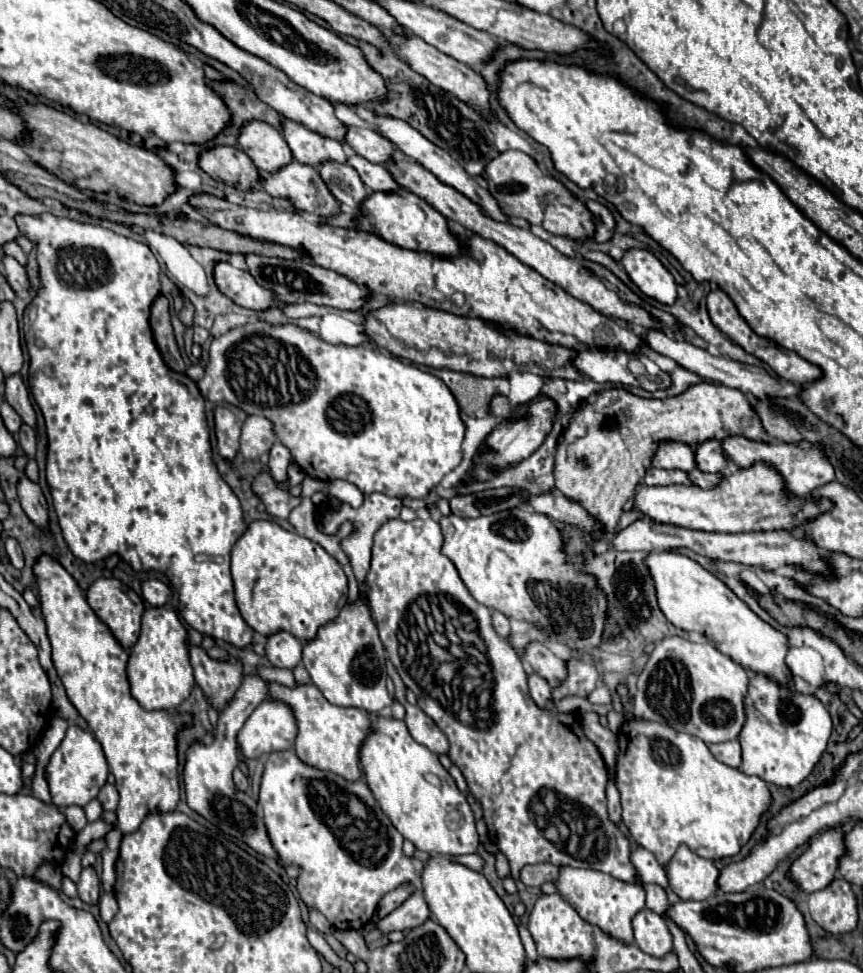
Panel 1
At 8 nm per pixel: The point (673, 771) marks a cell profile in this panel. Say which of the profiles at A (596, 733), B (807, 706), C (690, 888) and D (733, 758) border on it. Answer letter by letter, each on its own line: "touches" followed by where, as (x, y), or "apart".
A: touches (618, 750)
B: touches (754, 775)
C: touches (689, 850)
D: touches (720, 760)

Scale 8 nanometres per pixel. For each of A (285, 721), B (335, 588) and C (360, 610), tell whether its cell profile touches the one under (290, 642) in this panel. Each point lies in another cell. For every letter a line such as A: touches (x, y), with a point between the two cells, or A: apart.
A: apart
B: touches (287, 632)
C: touches (302, 652)

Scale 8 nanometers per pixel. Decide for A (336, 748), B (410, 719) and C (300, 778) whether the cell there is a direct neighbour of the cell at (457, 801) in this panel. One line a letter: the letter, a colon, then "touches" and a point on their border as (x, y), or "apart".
A: touches (361, 747)
B: touches (417, 741)
C: touches (383, 810)

